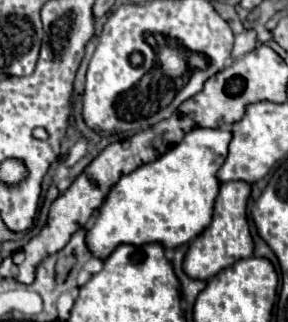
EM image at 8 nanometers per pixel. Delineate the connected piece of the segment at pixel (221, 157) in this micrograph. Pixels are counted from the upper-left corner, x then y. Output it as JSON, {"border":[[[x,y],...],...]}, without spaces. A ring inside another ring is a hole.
{"border":[[[194,129],[182,143],[156,161],[124,175],[110,189],[96,223],[86,233],[88,251],[98,259],[106,259],[122,243],[160,243],[166,249],[176,249],[198,237],[212,219],[212,207],[220,187],[216,171],[226,161],[230,139],[232,133],[224,129]]]}

